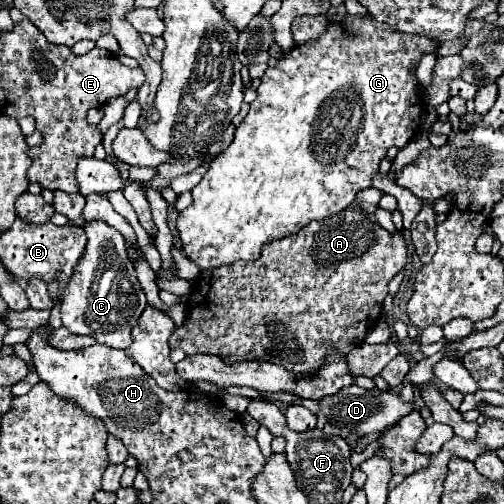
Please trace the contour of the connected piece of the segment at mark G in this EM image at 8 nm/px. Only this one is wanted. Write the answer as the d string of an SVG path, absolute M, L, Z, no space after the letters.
M347 15L341 27L329 25L325 35L321 35L321 39L317 39L317 43L307 43L305 47L293 49L283 59L279 59L275 67L267 67L265 75L261 77L261 85L257 87L257 99L251 103L249 115L237 127L233 143L213 159L203 181L193 189L193 203L185 211L181 211L177 217L177 233L181 239L183 255L189 261L193 261L199 269L231 265L237 259L255 261L261 257L263 245L297 233L301 227L305 227L313 219L325 219L325 217L331 217L331 215L347 209L361 189L371 187L371 177L377 173L379 161L387 155L387 151L391 147L399 147L399 149L405 147L421 131L421 113L425 111L425 99L419 93L419 87L415 85L409 69L415 63L419 63L423 53L433 53L435 45L437 45L435 41L429 41L421 35L403 35L397 31L396 27L377 23L371 15L367 15L367 17Z

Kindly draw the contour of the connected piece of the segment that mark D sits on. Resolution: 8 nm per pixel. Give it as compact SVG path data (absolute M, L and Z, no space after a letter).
M351 385L345 391L339 391L337 395L319 399L319 407L321 411L317 413L317 429L325 431L325 435L347 437L349 433L355 433L355 431L359 435L367 435L367 433L383 431L385 427L395 425L401 417L405 417L413 409L413 403L403 403L391 391L379 391L379 389L367 391L363 387Z

